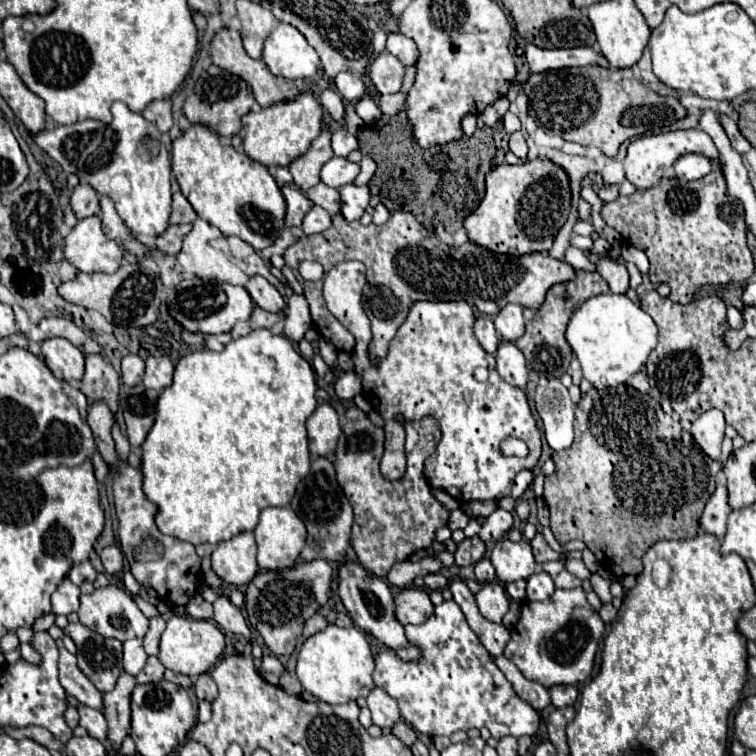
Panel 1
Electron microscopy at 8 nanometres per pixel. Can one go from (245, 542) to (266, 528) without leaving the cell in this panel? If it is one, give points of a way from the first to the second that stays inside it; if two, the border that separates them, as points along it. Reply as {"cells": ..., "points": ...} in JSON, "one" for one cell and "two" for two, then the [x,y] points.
{"cells":"two","points":[[254,532],[258,547],[257,563],[260,567],[260,570]]}

